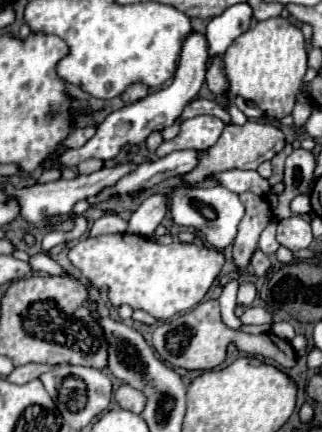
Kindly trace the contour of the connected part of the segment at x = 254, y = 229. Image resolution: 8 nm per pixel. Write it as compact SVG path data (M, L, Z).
M243 192L239 198L245 206L245 216L239 224L239 232L233 242L233 258L239 268L245 268L257 248L259 234L273 220L273 212L271 212L271 204L265 196Z

